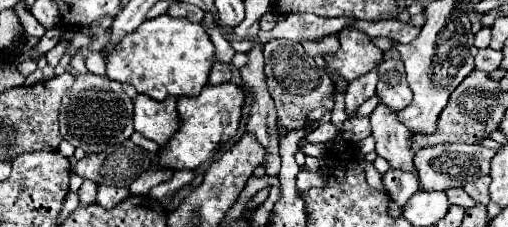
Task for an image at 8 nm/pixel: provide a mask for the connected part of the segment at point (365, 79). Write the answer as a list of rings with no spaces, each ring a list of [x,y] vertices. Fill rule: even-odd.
[[[373,68],[369,74],[363,74],[361,78],[355,78],[349,82],[349,88],[345,92],[345,110],[347,116],[353,118],[357,114],[357,108],[371,96],[375,96],[377,90],[377,68]]]

